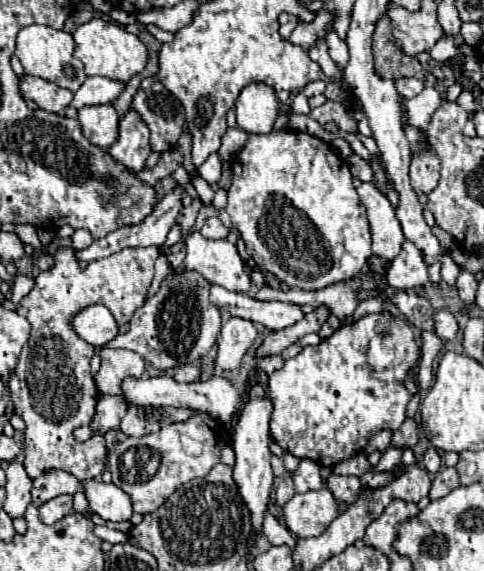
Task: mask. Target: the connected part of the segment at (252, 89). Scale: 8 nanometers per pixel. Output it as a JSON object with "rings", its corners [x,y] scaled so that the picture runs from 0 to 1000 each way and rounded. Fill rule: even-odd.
{"rings":[[[514,147],[490,172],[490,217],[514,235],[556,235],[576,200],[568,158],[552,147]]]}

